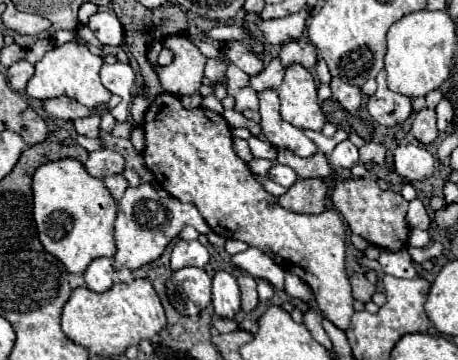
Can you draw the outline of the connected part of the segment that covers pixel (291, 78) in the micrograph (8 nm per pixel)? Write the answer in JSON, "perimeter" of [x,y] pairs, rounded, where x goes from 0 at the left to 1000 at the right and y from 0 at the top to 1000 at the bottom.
{"perimeter":[[[633,181],[607,242],[607,264],[620,336],[651,358],[703,364],[712,325],[690,269],[690,231],[672,192],[659,181]]]}

